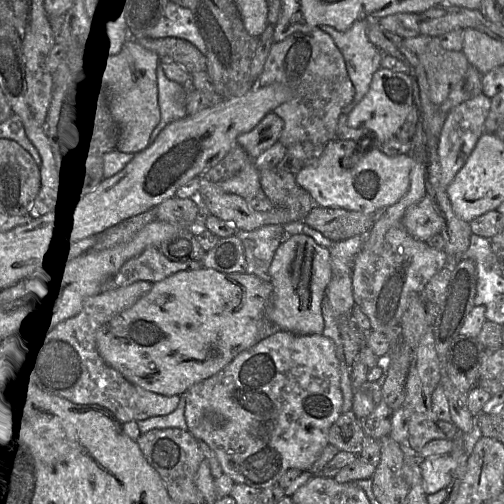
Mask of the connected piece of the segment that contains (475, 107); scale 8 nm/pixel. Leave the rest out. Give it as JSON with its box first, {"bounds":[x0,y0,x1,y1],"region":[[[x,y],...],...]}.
{"bounds":[438,93,491,190],"region":[[[483,93],[452,108],[445,117],[438,141],[438,157],[442,184],[447,190],[457,172],[465,164],[480,137],[485,133],[484,122],[491,106],[491,98]]]}

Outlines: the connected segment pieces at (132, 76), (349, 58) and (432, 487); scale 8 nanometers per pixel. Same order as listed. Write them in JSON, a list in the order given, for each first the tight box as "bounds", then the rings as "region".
[{"bounds":[109,37,162,153],"region":[[[135,37],[125,41],[114,63],[109,68],[111,88],[111,113],[120,126],[116,149],[125,153],[137,153],[148,146],[150,135],[160,121],[157,98],[156,70],[162,64],[160,57],[144,48]]]},{"bounds":[320,20,383,107],"region":[[[358,20],[344,32],[328,25],[320,26],[333,39],[344,58],[349,79],[355,89],[351,102],[354,107],[368,92],[373,74],[381,68],[383,53],[368,39],[369,21]]]},{"bounds":[419,454,454,495],"region":[[[450,454],[421,459],[419,465],[427,495],[449,486],[454,472],[454,459]]]}]

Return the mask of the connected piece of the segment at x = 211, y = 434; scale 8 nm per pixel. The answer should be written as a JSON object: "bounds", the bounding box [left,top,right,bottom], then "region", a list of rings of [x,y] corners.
{"bounds":[183,331,342,489],"region":[[[279,331],[242,351],[224,369],[183,394],[187,430],[213,450],[223,473],[234,483],[257,489],[276,485],[289,469],[308,471],[329,444],[329,429],[342,414],[340,376],[340,361],[330,338]]]}

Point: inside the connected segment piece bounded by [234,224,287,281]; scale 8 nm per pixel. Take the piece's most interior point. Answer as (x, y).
(260, 245)

